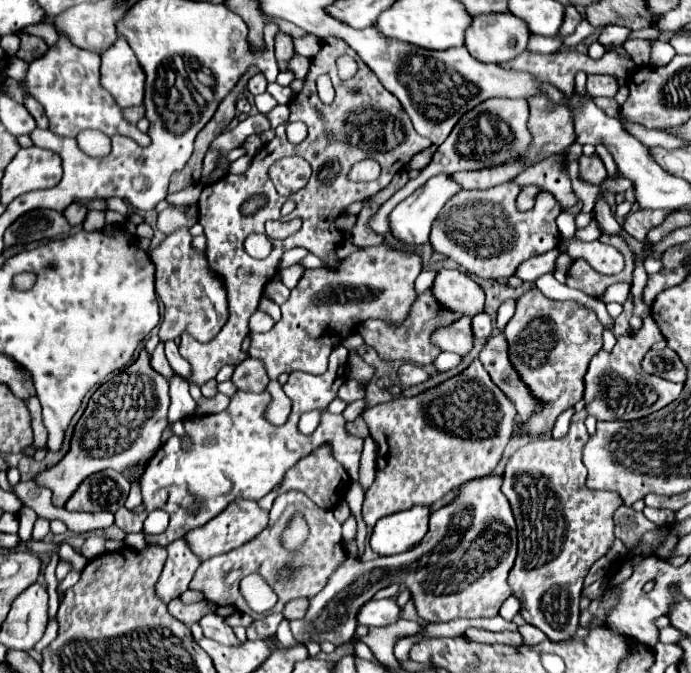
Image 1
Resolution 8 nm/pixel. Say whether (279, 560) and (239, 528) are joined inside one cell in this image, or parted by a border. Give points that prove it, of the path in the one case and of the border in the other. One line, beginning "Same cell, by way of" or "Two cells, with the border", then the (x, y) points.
Two cells, with the border (201, 560), (223, 555), (228, 553), (228, 551), (232, 551), (232, 549), (241, 547), (250, 539), (257, 538), (269, 523), (269, 512)

